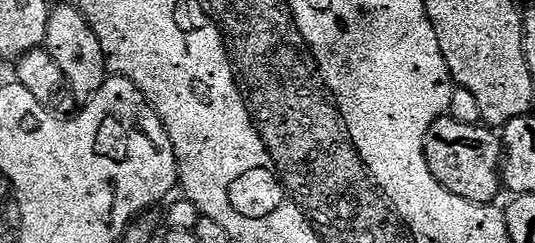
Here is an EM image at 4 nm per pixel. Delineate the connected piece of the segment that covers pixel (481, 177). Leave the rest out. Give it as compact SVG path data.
M451 116L437 118L436 123L422 135L422 156L428 165L428 173L434 176L438 184L442 184L444 190L454 192L454 196L462 196L467 202L495 203L495 198L502 191L502 142L491 133L495 134L484 124L462 124Z

